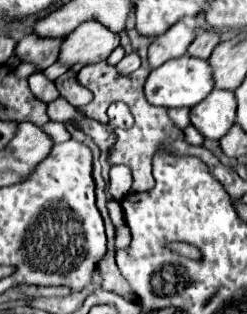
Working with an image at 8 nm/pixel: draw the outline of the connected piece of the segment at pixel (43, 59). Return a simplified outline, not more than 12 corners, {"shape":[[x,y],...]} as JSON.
{"shape":[[24,35],[16,45],[22,63],[50,67],[62,39]]}

